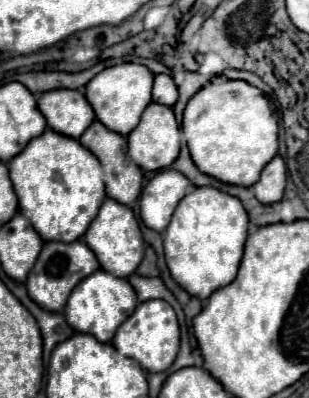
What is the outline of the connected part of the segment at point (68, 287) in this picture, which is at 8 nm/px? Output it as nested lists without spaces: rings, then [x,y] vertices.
[[[76,239],[72,243],[48,241],[44,243],[42,253],[38,255],[38,261],[34,263],[34,269],[28,273],[28,279],[26,279],[28,295],[46,311],[64,311],[66,299],[74,289],[74,285],[82,281],[82,277],[88,277],[90,273],[94,273],[94,269],[100,269],[98,259],[82,239]]]

